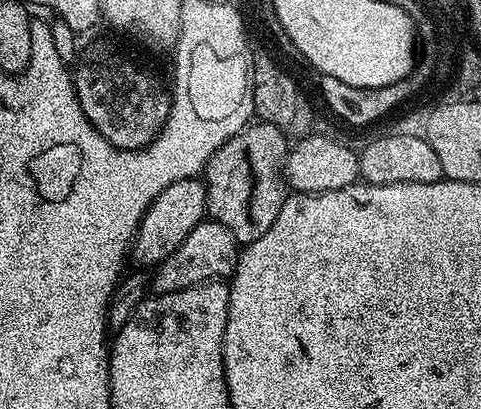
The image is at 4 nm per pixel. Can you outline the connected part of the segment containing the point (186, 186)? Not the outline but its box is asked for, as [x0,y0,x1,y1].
[132,178,207,269]

